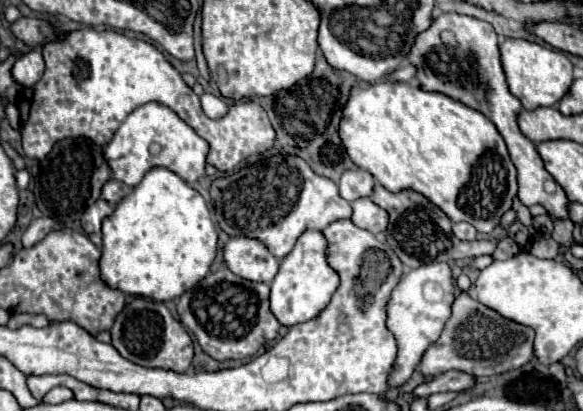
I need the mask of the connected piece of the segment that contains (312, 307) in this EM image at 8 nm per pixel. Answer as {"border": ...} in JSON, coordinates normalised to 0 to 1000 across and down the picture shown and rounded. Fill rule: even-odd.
{"border":[[[523,562],[503,611],[482,635],[479,664],[465,689],[465,762],[485,796],[503,796],[540,776],[564,737],[568,718],[581,698],[578,664],[557,635],[557,577],[547,562]]]}

